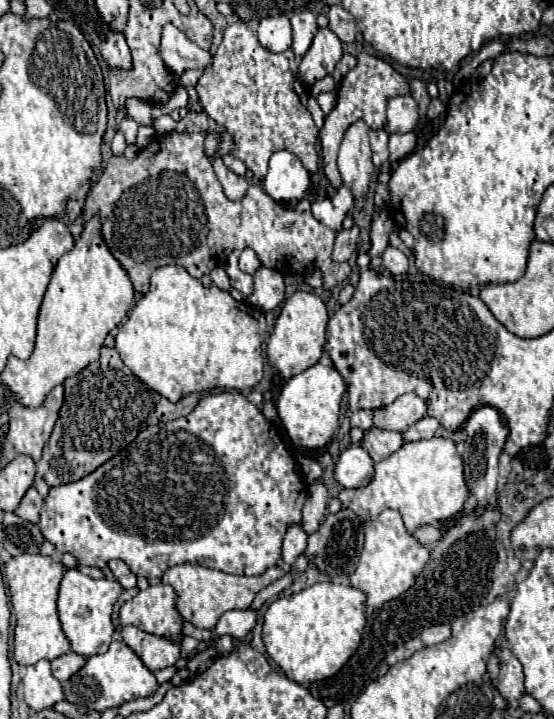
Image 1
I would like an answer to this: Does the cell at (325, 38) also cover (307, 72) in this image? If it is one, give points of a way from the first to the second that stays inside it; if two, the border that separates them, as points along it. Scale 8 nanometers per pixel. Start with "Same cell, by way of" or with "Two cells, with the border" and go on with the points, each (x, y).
Same cell, by way of (318, 57)

